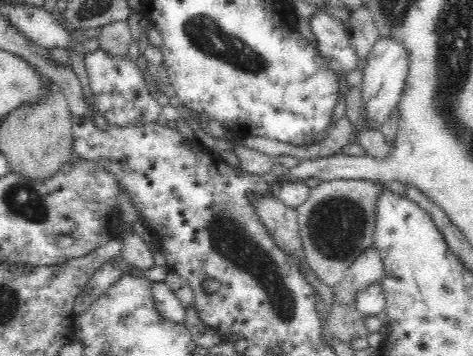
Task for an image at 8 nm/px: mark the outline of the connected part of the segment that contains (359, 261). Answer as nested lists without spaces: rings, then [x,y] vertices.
[[[372,243],[350,265],[344,281],[340,281],[333,289],[335,297],[342,303],[353,306],[356,293],[360,289],[368,288],[372,283],[379,282],[382,277],[384,277],[383,259]]]

